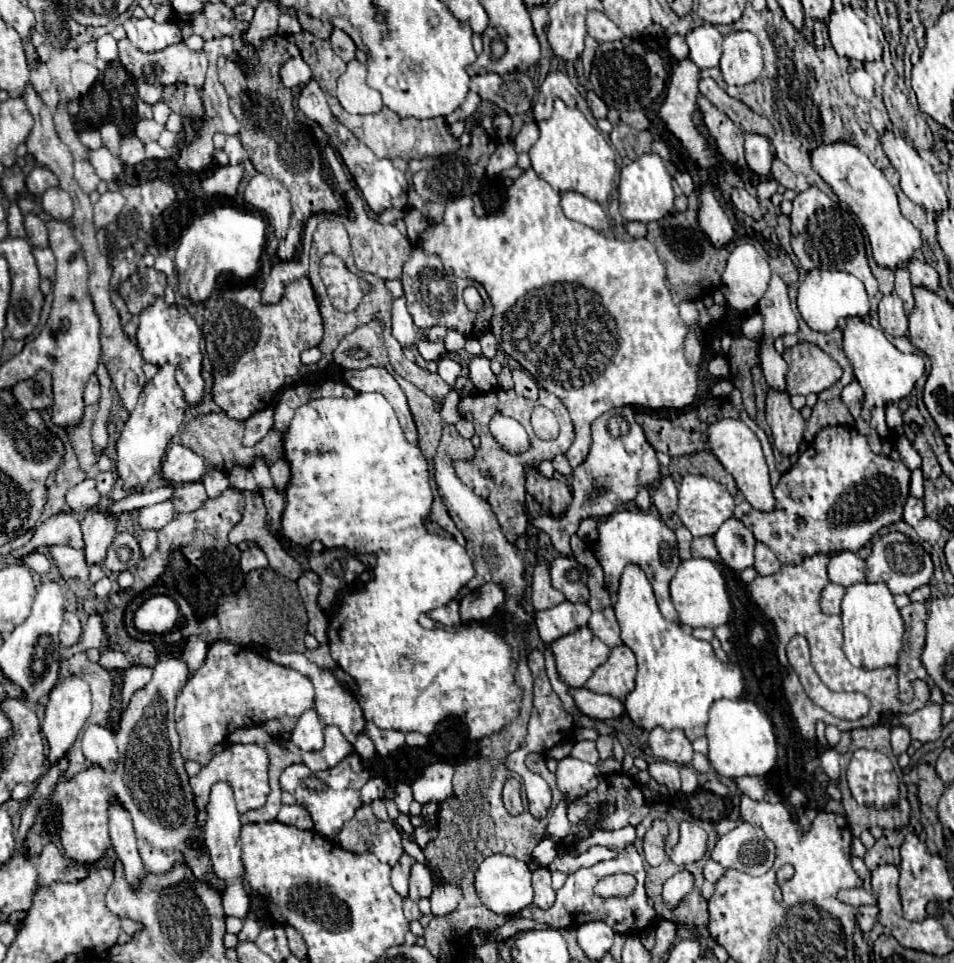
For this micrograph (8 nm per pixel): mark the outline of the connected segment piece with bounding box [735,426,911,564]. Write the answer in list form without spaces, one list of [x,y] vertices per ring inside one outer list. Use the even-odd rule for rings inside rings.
[[[827,426],[823,428],[811,446],[799,456],[795,466],[787,470],[779,484],[773,488],[775,508],[771,512],[761,512],[751,508],[749,502],[741,502],[735,508],[735,516],[753,530],[755,538],[767,544],[781,564],[799,564],[807,556],[815,556],[819,552],[833,556],[843,550],[857,552],[883,528],[897,522],[903,516],[903,504],[909,498],[909,478],[911,472],[899,460],[891,460],[887,456],[877,456],[871,452],[867,438],[859,434],[855,428],[843,426]]]

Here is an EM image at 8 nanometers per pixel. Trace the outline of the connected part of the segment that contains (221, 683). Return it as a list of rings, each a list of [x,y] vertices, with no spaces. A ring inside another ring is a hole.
[[[219,640],[209,646],[205,664],[187,680],[177,696],[175,722],[181,738],[181,756],[205,766],[213,746],[221,744],[235,728],[263,724],[277,718],[289,734],[299,716],[313,708],[313,684],[293,668],[279,666],[247,648]]]

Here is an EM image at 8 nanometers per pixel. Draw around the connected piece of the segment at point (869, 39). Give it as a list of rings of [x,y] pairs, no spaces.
[[[861,6],[833,10],[827,20],[827,28],[839,56],[859,62],[881,58],[881,26]]]

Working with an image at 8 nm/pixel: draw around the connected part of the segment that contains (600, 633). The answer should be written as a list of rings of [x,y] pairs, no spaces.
[[[605,608],[605,610],[599,610],[599,612],[593,612],[591,618],[589,618],[589,624],[591,632],[601,640],[605,642],[607,646],[615,646],[615,644],[621,644],[621,630],[617,626],[617,620],[615,620],[615,612],[613,608]]]

